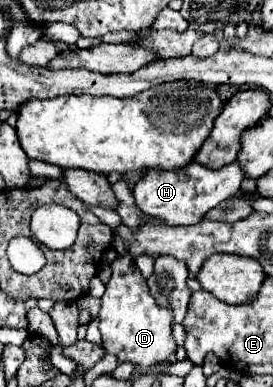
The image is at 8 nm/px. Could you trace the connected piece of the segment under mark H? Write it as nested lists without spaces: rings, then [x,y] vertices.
[[[197,162],[187,164],[177,172],[153,172],[149,170],[133,188],[135,204],[151,216],[163,218],[169,226],[197,224],[211,208],[239,192],[243,180],[243,170],[239,162],[223,166],[221,170],[209,170]]]

